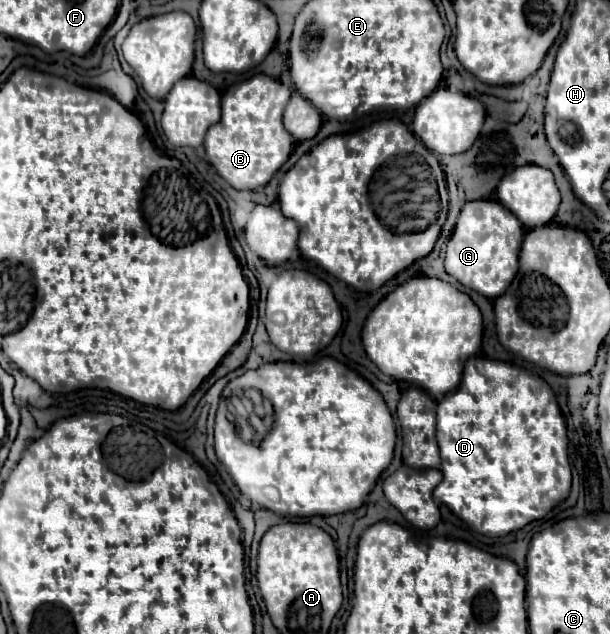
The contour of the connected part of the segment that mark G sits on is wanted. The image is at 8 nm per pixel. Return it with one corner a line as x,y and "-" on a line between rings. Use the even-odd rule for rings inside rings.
467,202
461,208
451,240
447,242
445,270
463,286
487,298
497,298
509,288
517,274
517,256
523,242
523,234
525,228
521,226
521,222
517,222
517,216
505,210
501,202

